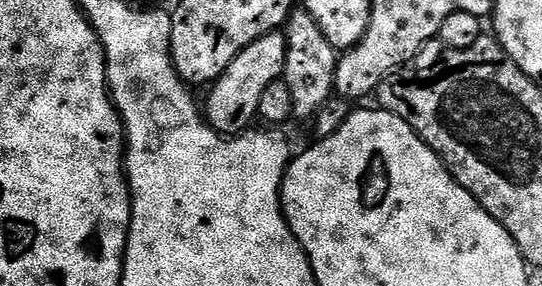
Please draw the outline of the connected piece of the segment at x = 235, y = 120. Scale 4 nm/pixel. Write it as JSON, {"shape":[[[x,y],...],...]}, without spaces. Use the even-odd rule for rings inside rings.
{"shape":[[[282,31],[265,34],[257,38],[257,42],[245,46],[245,50],[241,50],[241,54],[229,62],[219,79],[210,85],[207,108],[205,104],[206,123],[228,138],[246,133],[252,127],[251,119],[259,116],[261,94],[265,94],[273,82],[282,80],[286,53],[287,38]]]}

